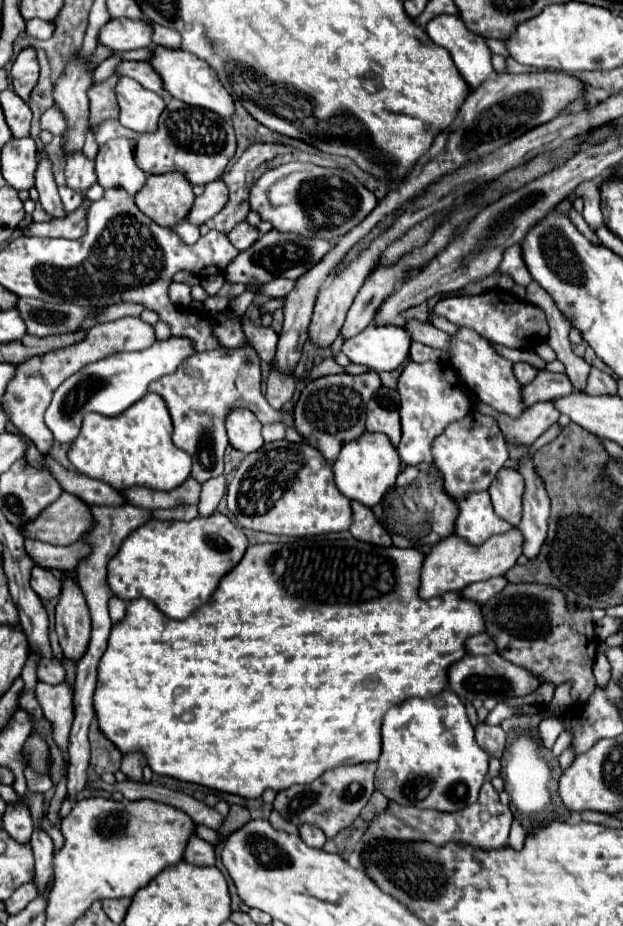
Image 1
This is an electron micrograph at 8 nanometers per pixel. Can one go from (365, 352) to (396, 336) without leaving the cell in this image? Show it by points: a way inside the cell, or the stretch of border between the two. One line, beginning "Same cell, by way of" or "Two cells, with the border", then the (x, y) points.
Same cell, by way of (379, 336)

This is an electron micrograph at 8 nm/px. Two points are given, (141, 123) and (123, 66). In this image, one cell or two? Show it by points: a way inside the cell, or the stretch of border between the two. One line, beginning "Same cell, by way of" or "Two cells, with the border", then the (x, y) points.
Two cells, with the border (119, 76), (131, 77), (146, 89), (166, 98)

